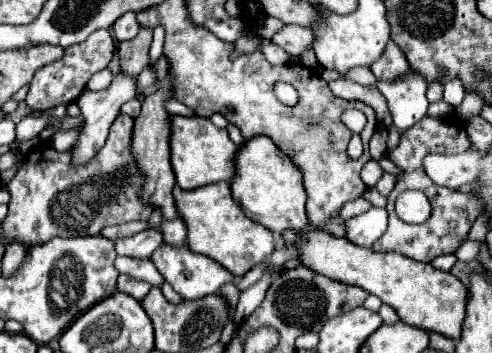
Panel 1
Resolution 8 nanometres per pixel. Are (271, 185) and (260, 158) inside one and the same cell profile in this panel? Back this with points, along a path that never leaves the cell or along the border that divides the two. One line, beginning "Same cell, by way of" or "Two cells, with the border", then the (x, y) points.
Same cell, by way of (262, 172)

